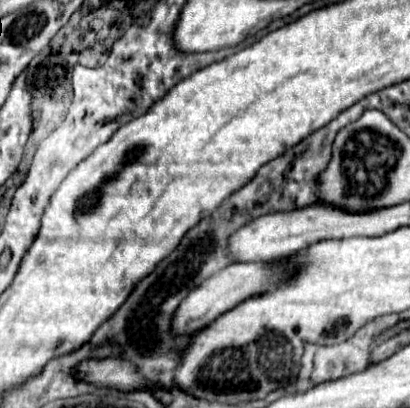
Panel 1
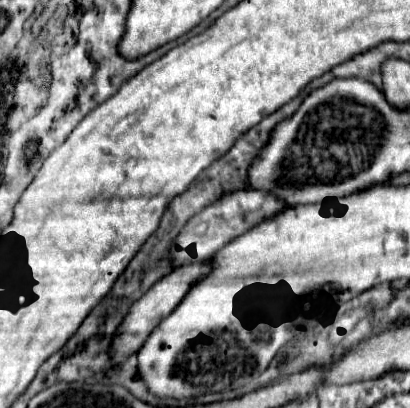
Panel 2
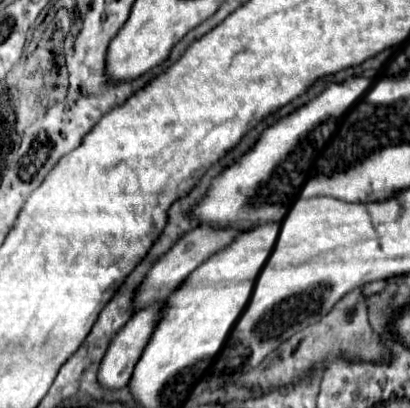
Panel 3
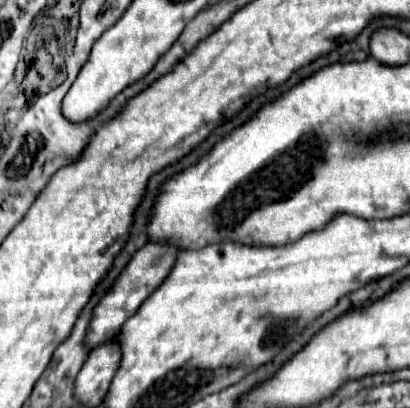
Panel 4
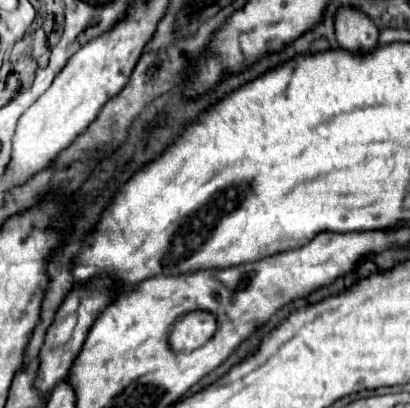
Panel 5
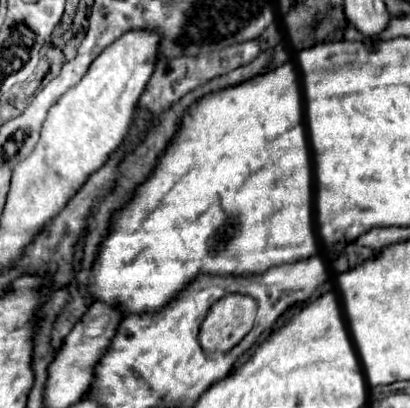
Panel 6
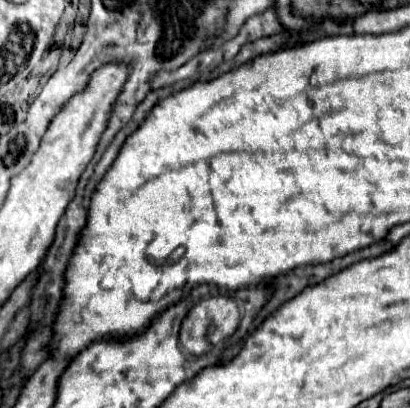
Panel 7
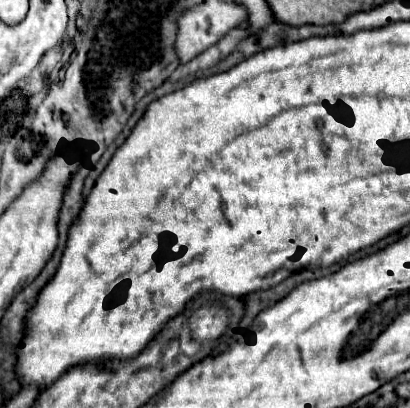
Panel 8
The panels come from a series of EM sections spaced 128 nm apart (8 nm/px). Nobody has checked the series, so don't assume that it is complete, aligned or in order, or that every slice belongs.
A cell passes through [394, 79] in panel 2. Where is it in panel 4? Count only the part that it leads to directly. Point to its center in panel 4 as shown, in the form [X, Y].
[390, 47]

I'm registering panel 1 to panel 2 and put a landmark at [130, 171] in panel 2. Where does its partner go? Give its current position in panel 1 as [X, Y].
[156, 186]

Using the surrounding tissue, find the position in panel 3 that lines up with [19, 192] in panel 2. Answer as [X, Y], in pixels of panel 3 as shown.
[23, 194]

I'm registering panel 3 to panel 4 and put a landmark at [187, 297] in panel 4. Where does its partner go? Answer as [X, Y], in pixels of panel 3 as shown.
[197, 303]

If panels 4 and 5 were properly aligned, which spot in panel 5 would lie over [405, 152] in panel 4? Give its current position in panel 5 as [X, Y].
[376, 160]

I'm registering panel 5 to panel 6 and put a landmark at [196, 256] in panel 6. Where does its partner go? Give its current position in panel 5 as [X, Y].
[151, 266]

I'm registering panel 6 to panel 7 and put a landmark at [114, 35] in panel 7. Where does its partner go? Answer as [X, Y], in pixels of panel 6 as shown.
[119, 31]

